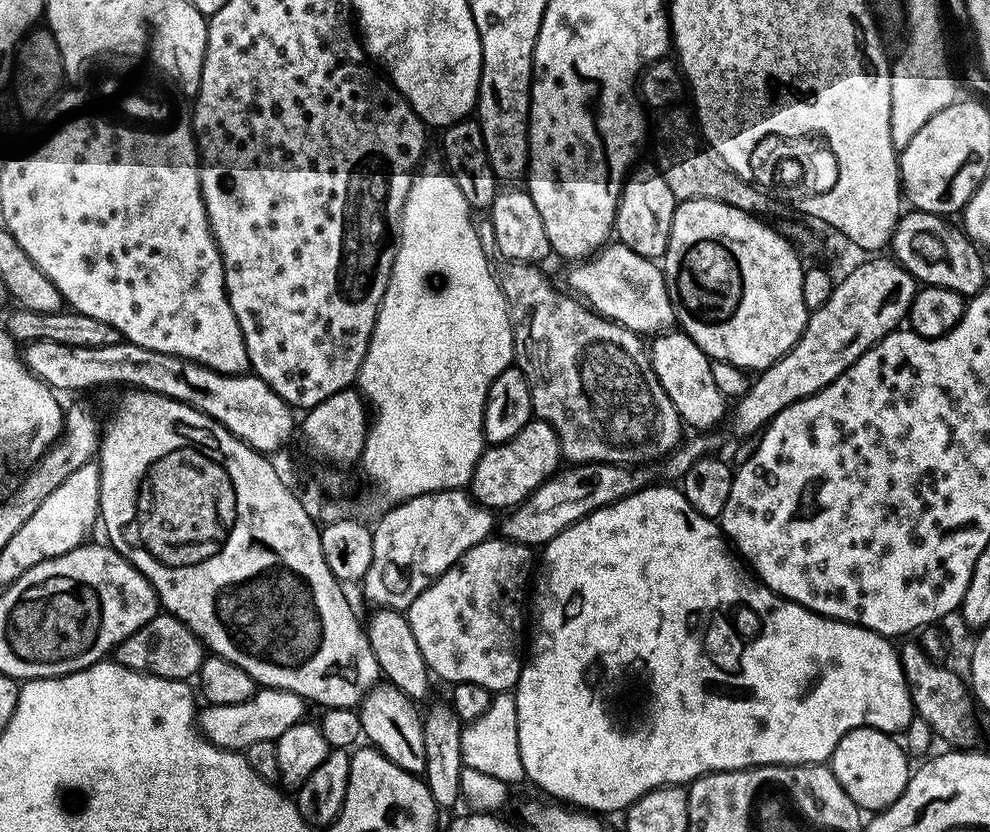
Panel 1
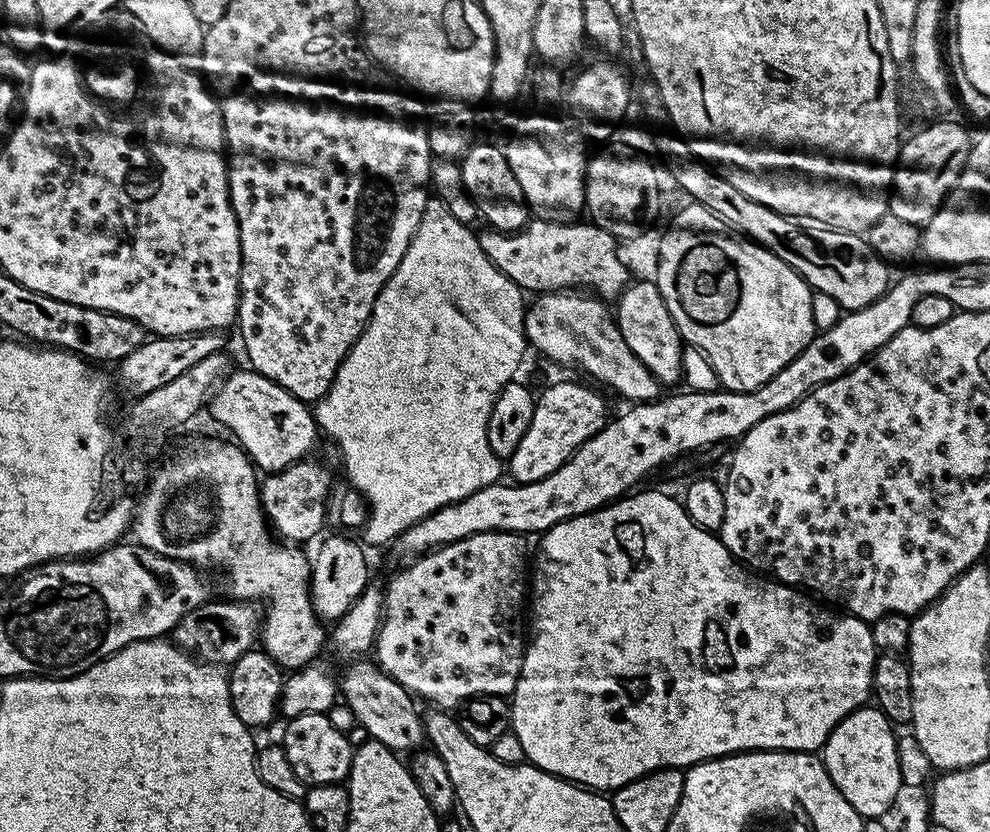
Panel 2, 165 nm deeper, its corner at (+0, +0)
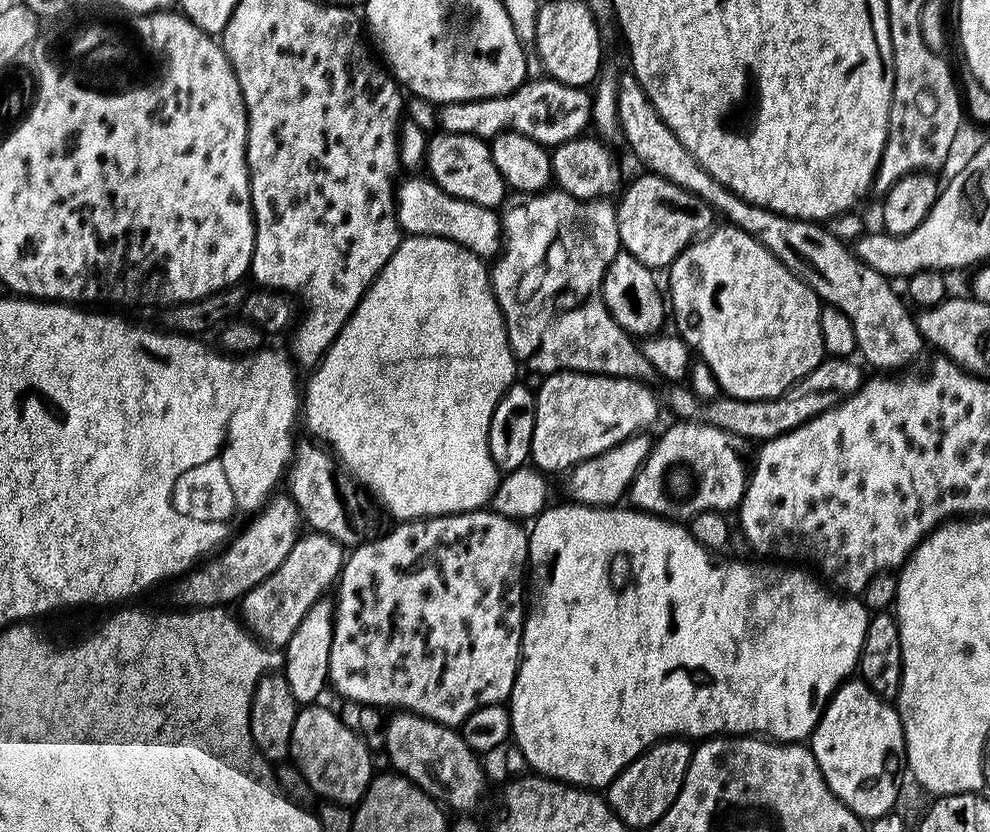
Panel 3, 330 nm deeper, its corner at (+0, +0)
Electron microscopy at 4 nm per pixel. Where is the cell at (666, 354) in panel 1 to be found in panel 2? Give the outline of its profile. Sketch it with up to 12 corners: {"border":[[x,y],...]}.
{"border":[[629,283],[614,315],[661,386],[684,375],[681,340],[655,283]]}

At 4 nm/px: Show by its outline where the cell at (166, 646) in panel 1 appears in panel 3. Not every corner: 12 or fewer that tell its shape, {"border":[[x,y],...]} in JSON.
{"border":[[301,535],[241,597],[241,623],[283,648],[339,579],[345,547]]}

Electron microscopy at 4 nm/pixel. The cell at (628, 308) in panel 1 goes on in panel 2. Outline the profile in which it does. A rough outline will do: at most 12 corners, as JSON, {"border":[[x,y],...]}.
{"border":[[532,218],[481,231],[525,293],[619,297],[630,273],[597,224]]}

